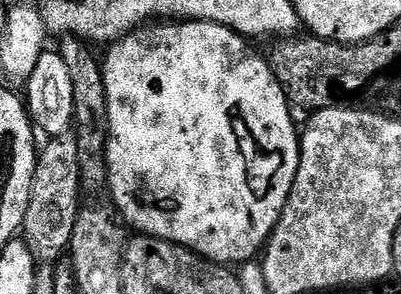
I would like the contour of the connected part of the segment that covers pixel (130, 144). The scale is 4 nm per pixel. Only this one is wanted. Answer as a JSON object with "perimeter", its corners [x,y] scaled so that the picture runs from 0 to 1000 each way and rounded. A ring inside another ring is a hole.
{"perimeter":[[[397,71],[384,85],[342,92],[319,119],[307,122],[307,129],[289,133],[284,146],[264,163],[267,204],[259,197],[252,214],[257,272],[262,276],[262,303],[267,306],[267,354],[272,357],[264,633],[269,639],[277,636],[277,663],[287,673],[282,690],[292,707],[294,728],[329,776],[337,769],[334,782],[339,789],[379,799],[387,813],[419,813],[426,827],[444,827],[449,840],[464,840],[469,854],[504,867],[506,878],[521,881],[531,895],[559,901],[623,895],[663,844],[666,820],[686,786],[691,752],[711,711],[711,684],[721,684],[721,656],[731,643],[731,616],[741,602],[741,575],[746,571],[746,480],[751,466],[726,466],[726,456],[741,442],[741,432],[721,432],[718,415],[716,514],[706,520],[711,548],[706,548],[706,568],[696,582],[676,582],[671,595],[651,602],[646,622],[636,622],[641,636],[631,636],[631,650],[626,650],[626,636],[611,622],[611,582],[606,582],[606,568],[596,575],[601,534],[591,520],[591,500],[586,500],[586,480],[581,480],[581,459],[576,459],[571,391],[561,391],[561,378],[566,378],[561,364],[571,364],[571,330],[576,330],[576,344],[581,344],[581,330],[606,330],[606,357],[621,357],[621,350],[626,357],[676,357],[676,378],[681,378],[681,357],[711,357],[711,371],[731,371],[713,310],[708,310],[693,262],[686,259],[683,241],[676,235],[673,211],[658,190],[653,201],[641,177],[626,173],[623,153],[628,156],[623,143],[611,139],[608,122],[539,78]]]}

